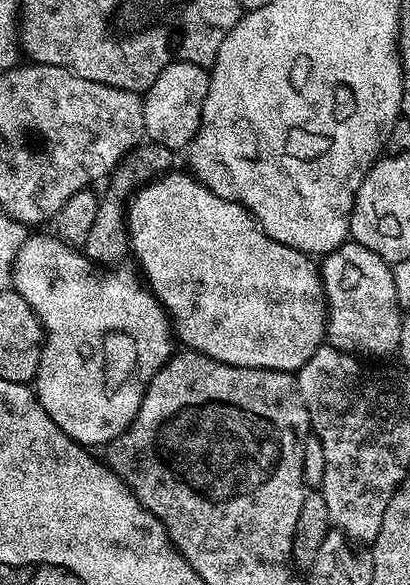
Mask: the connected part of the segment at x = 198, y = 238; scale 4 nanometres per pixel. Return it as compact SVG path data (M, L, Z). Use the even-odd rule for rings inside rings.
M168 170L162 176L142 185L132 195L127 210L127 234L129 248L133 253L134 263L141 273L148 289L168 314L174 335L184 349L192 352L200 352L217 362L225 362L242 368L272 368L278 372L298 373L299 367L321 347L325 340L327 327L327 310L323 294L323 277L316 261L308 257L305 252L298 252L263 233L258 220L247 209L239 205L238 200L226 200L218 196L213 190L209 190L203 183L195 179L190 171L175 172Z

